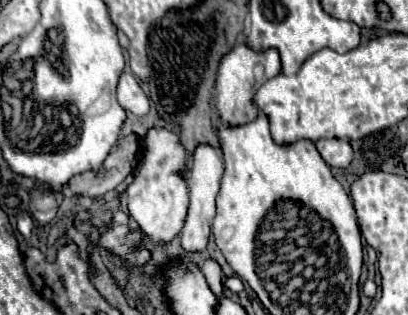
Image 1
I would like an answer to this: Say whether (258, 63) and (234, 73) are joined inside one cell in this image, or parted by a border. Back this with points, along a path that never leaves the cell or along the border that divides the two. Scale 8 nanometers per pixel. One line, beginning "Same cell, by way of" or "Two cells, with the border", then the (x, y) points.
Same cell, by way of (248, 67)

